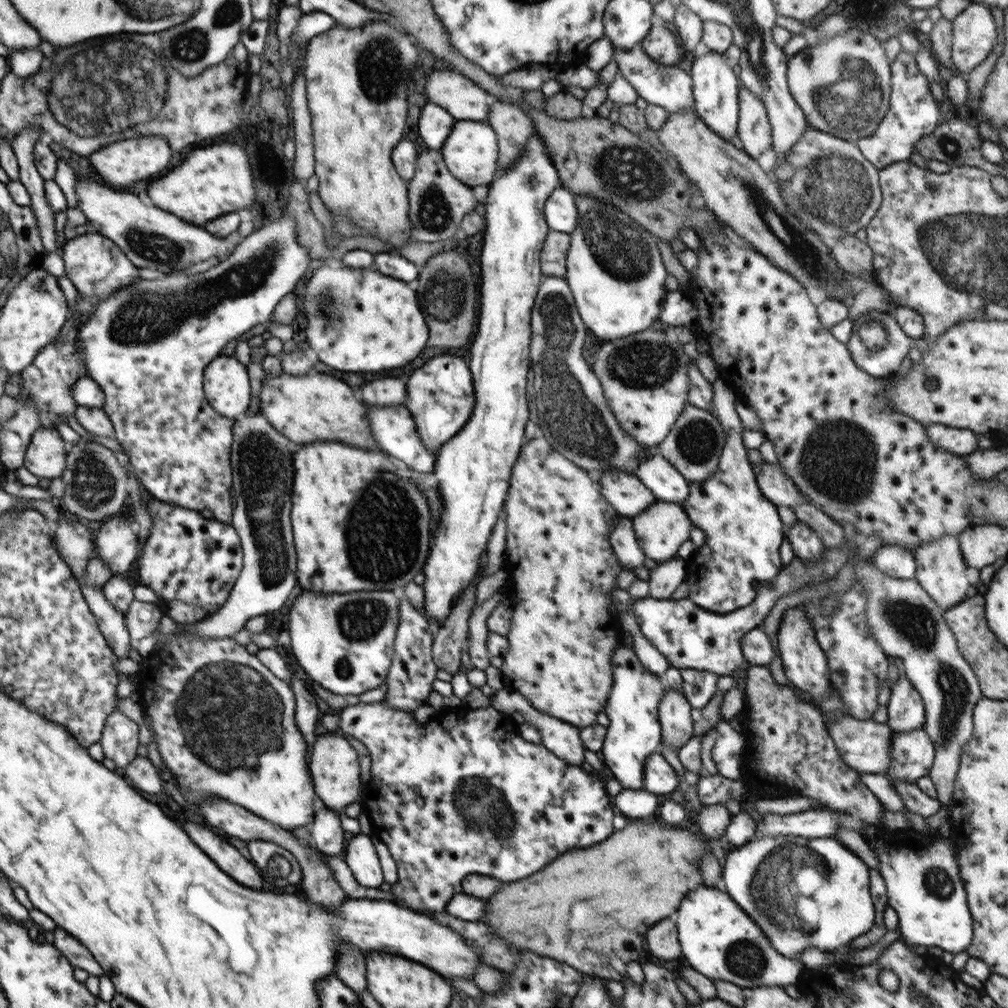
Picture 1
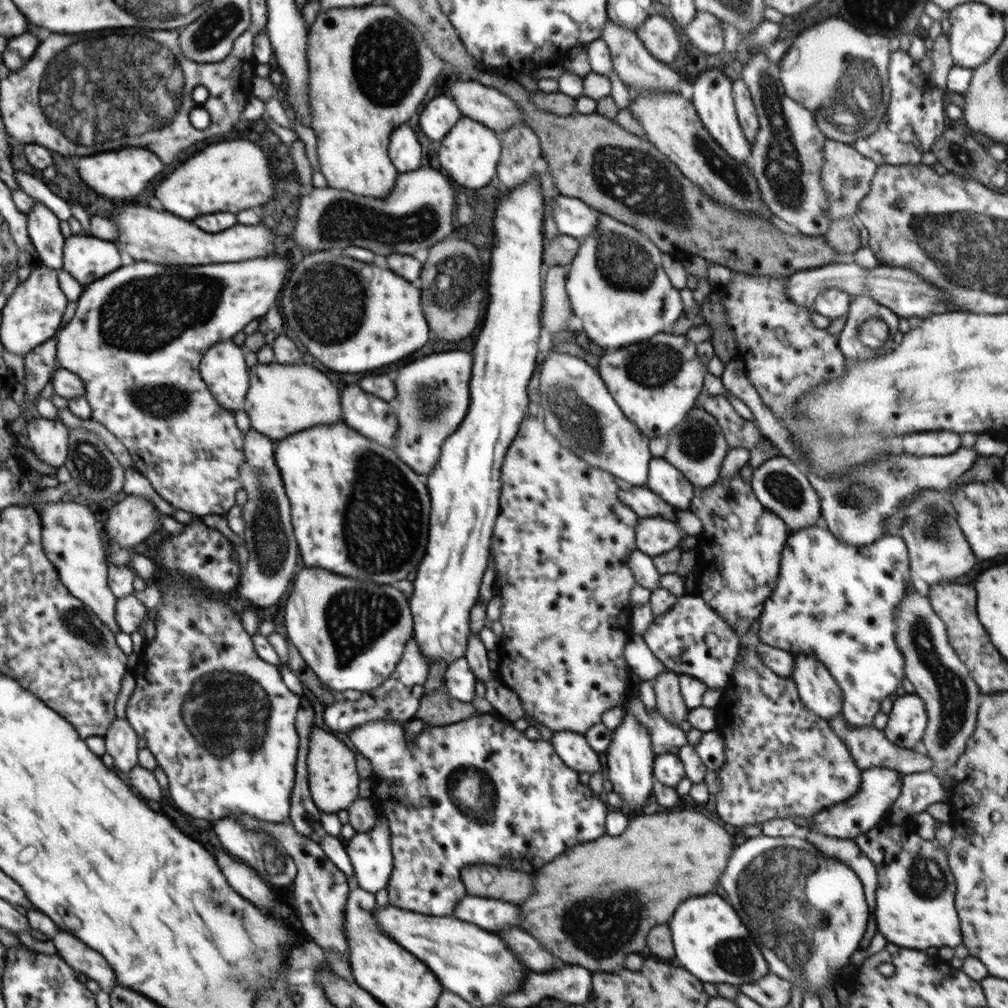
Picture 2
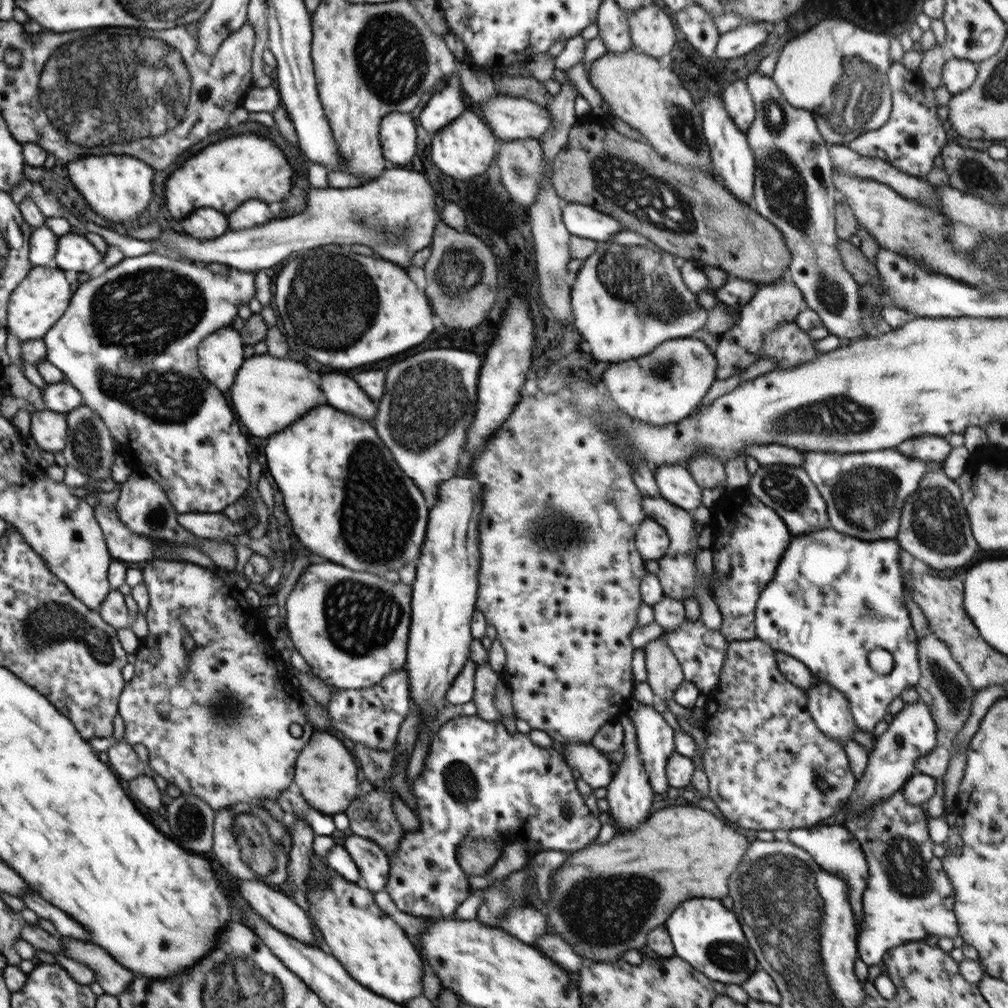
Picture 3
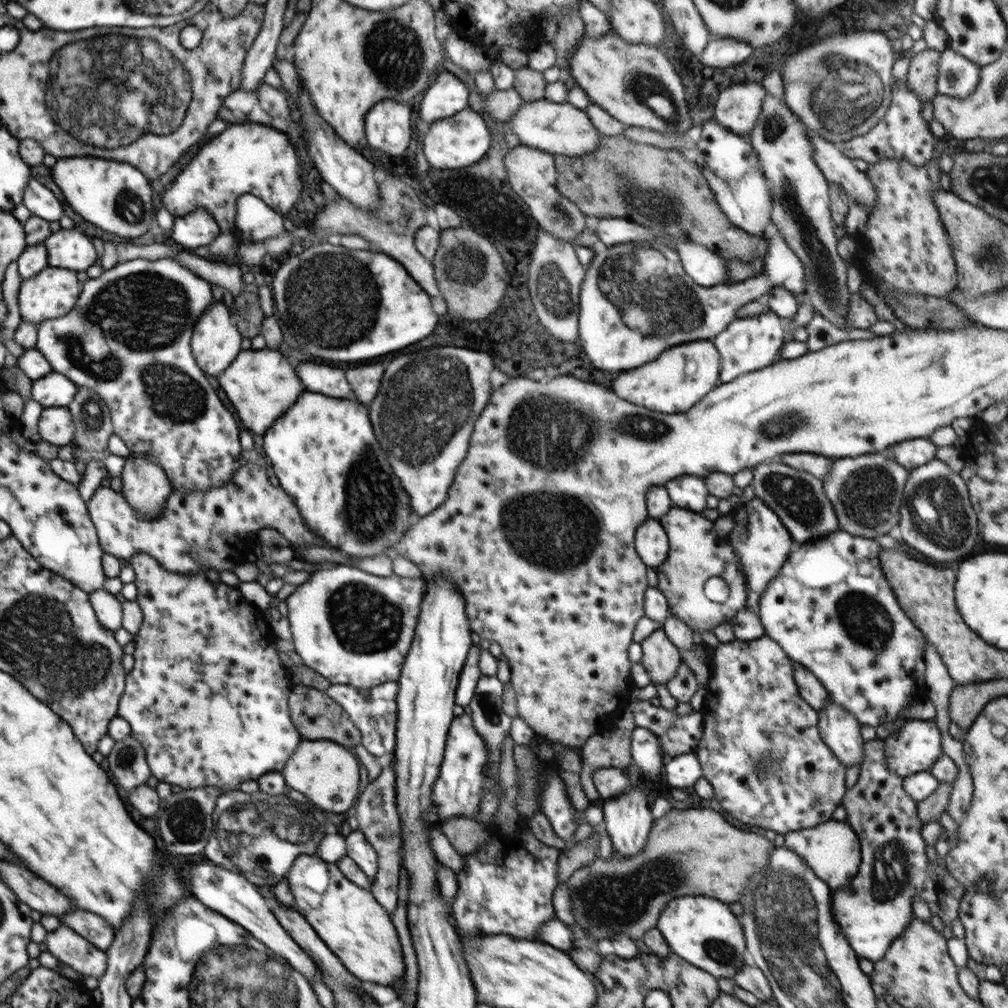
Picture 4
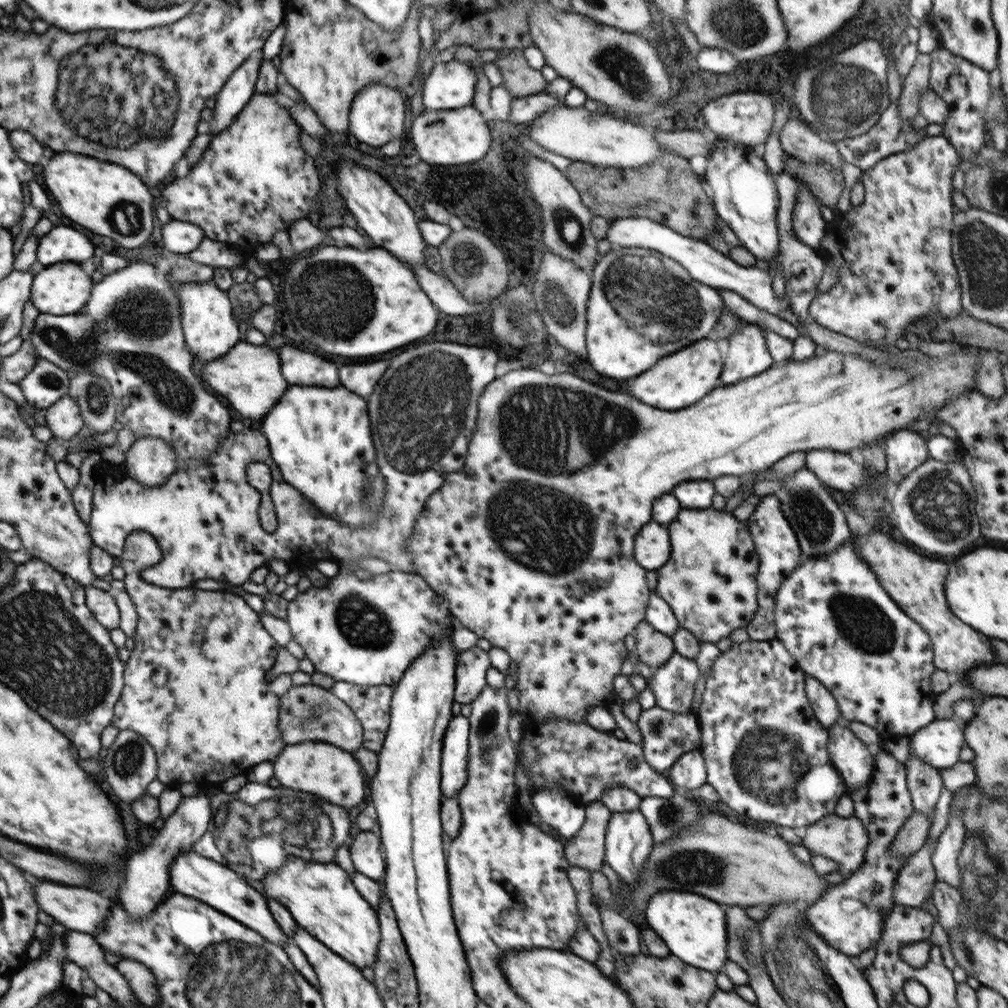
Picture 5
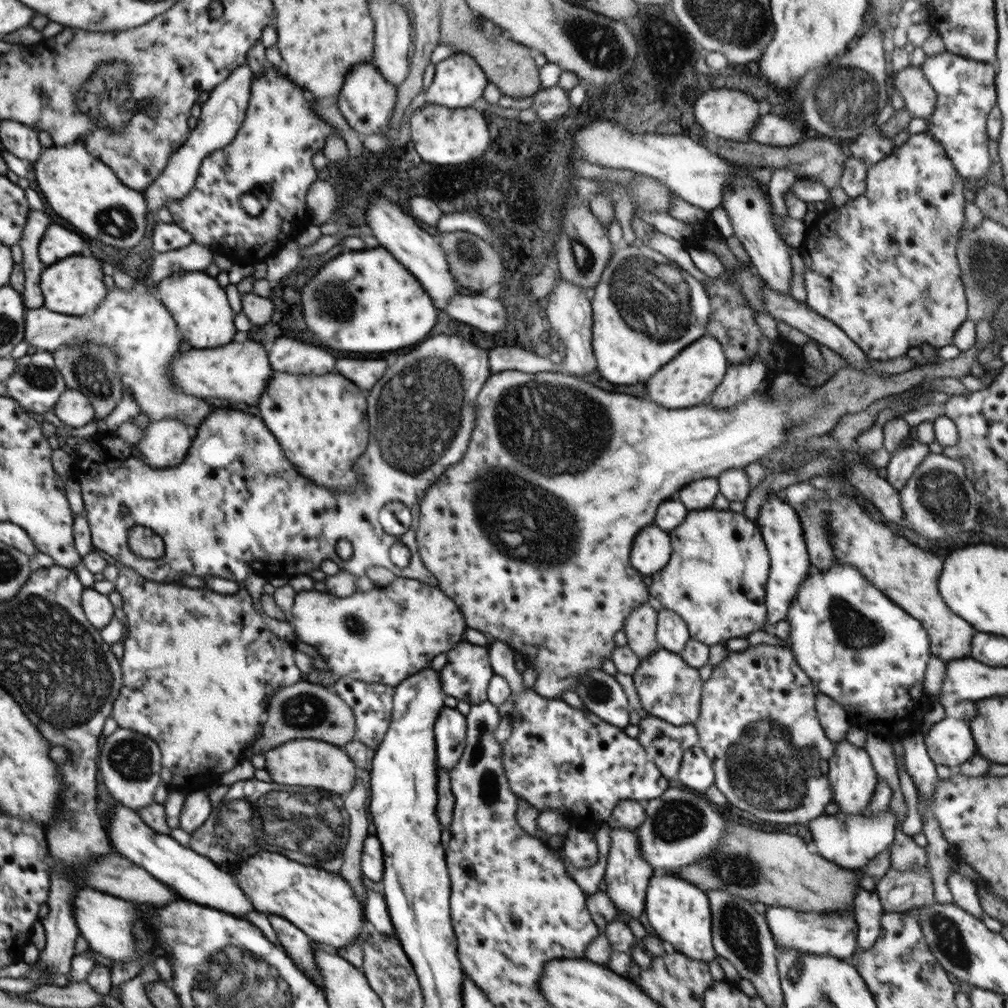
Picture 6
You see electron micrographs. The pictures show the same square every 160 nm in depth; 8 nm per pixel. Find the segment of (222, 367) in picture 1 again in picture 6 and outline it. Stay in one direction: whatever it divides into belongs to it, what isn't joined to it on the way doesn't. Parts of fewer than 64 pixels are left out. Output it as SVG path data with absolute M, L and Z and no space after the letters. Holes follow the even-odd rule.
M179 271L164 278L158 285L157 297L167 306L166 310L170 310L182 336L193 348L218 348L240 336L234 328L235 313L225 290L205 271Z

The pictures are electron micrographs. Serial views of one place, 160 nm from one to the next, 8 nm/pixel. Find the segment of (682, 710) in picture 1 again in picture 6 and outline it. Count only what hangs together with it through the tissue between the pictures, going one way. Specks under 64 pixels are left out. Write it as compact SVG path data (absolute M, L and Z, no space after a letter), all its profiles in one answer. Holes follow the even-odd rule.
M648 601L630 613L623 631L626 633L628 646L638 658L646 658L660 647L656 640L657 610Z

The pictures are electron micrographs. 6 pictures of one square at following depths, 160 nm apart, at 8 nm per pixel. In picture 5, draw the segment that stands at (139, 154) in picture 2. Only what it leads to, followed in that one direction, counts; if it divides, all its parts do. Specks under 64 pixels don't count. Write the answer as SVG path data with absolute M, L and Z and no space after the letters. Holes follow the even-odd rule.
M56 154L43 170L46 186L62 212L84 228L116 240L124 248L138 248L152 232L154 209L145 182L131 170L98 162L80 154Z

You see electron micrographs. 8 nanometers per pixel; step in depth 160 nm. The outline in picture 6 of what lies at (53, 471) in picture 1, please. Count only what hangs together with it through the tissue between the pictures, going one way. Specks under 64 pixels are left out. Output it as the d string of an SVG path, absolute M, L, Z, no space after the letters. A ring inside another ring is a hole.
M66 390L66 393L61 395L61 401L58 401L53 412L72 428L80 428L94 418L94 410L88 402L88 397L74 390Z

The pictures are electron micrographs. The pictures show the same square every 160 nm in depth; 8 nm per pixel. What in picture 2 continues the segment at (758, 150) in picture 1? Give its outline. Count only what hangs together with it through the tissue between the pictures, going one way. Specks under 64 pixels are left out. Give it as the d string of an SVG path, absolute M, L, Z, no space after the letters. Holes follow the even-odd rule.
M737 79L732 86L737 117L743 133L752 147L760 126L758 113L746 83L742 79Z

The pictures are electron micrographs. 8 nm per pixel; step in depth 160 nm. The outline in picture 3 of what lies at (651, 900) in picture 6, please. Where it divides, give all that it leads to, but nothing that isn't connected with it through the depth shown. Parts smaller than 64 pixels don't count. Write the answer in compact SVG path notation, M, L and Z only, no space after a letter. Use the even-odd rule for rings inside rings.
M692 898L678 906L666 920L675 955L685 960L696 970L702 971L711 980L724 984L744 984L759 969L753 950L749 947L740 921L720 900Z

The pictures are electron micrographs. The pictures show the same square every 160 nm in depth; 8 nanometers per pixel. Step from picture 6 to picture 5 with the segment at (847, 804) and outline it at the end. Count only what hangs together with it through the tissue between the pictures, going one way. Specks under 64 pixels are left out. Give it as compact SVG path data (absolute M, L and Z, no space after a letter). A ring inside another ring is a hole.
M846 720L834 723L834 726L830 726L827 730L830 737L828 742L830 761L843 778L843 782L847 784L848 790L860 790L874 772L873 748L869 748L854 736L854 731L850 730Z

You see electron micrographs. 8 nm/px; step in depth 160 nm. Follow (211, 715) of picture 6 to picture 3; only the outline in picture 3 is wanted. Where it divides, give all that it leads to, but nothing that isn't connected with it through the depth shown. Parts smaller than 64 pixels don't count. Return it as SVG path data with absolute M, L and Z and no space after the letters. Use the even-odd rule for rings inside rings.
M154 558L147 561L142 572L149 594L149 631L140 638L133 664L135 675L121 696L124 738L134 745L143 744L148 749L152 771L174 784L182 795L198 797L215 811L239 803L261 810L262 799L275 801L282 791L294 785L298 754L313 734L312 725L300 708L298 688L292 685L294 675L273 648L274 638L261 623L259 608L249 606L243 593L228 586L214 570L189 561Z

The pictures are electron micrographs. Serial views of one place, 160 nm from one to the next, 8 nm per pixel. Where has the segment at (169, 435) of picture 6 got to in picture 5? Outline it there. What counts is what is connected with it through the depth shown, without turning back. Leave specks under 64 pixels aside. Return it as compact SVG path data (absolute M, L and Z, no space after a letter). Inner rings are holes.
M153 436L135 440L126 452L123 464L143 488L163 486L178 469L173 446Z

